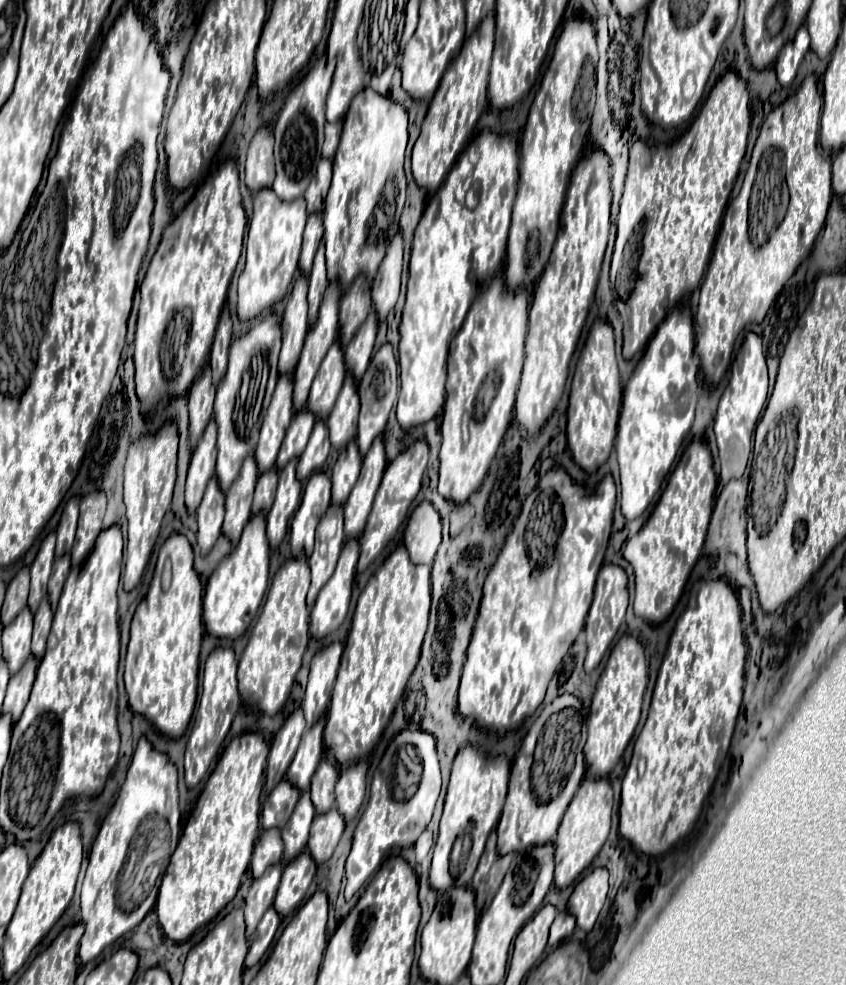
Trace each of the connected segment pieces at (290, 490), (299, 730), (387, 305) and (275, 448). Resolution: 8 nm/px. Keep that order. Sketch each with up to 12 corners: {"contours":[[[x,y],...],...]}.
{"contours":[[[297,460],[279,472],[273,508],[267,514],[267,538],[273,550],[287,534],[301,504]],[[297,708],[277,732],[265,792],[287,774],[305,732],[305,716]],[[403,240],[387,248],[371,286],[373,308],[383,322],[397,304]],[[279,376],[255,450],[259,472],[275,466],[293,418],[291,376]]]}

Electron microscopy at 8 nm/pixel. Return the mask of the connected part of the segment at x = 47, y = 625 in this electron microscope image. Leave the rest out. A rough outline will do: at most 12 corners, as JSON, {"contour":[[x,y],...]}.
{"contour":[[41,602],[35,614],[33,656],[41,660],[51,630],[53,610]]}

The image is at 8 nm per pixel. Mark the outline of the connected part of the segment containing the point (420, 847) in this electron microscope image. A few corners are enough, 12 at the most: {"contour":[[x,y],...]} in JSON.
{"contour":[[425,830],[414,845],[417,862],[423,861],[433,844],[433,833]]}

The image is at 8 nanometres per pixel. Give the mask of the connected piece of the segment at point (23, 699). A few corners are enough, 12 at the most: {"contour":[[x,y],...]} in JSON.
{"contour":[[31,656],[11,676],[3,714],[13,722],[29,700],[37,660]]}

